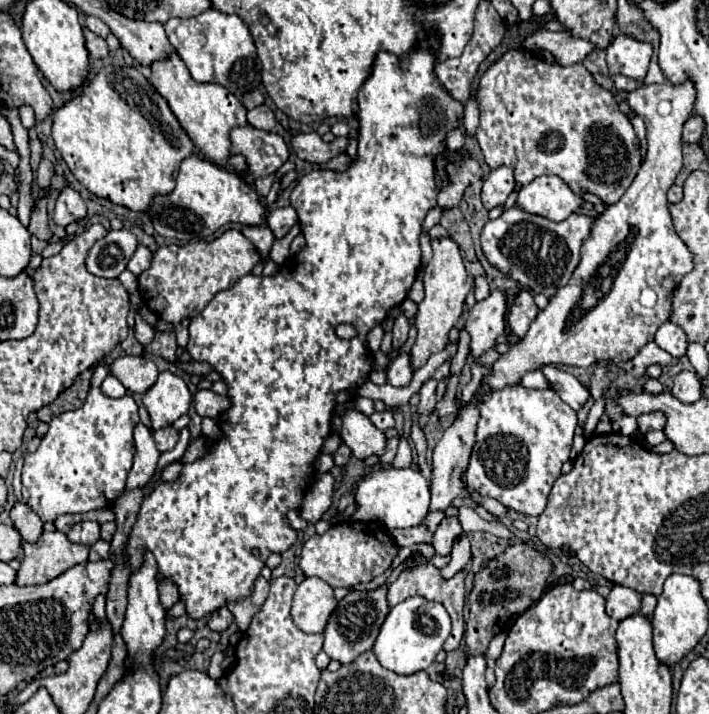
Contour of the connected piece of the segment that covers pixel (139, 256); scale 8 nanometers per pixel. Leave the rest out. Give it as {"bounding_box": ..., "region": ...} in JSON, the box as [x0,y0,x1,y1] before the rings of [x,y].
{"bounding_box":[128,244,152,276],"region":[[[140,244],[138,250],[134,252],[134,256],[132,256],[130,262],[128,262],[128,270],[130,270],[134,276],[140,276],[140,274],[150,266],[150,262],[152,262],[152,250],[150,250],[148,246]]]}

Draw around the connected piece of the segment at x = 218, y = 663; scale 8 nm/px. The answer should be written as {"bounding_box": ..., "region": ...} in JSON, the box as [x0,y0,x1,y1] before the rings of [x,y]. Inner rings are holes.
{"bounding_box":[208,652,224,680],"region":[[[216,652],[216,654],[212,656],[210,666],[208,666],[208,676],[210,676],[212,680],[218,680],[218,678],[224,674],[224,670],[222,670],[222,660],[224,660],[222,652]]]}

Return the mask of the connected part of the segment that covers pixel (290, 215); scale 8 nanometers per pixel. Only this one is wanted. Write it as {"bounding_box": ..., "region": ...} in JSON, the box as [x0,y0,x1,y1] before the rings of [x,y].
{"bounding_box":[268,206,298,238],"region":[[[284,206],[284,208],[274,208],[268,214],[268,226],[272,228],[276,238],[282,238],[294,224],[298,224],[298,214],[292,206]]]}

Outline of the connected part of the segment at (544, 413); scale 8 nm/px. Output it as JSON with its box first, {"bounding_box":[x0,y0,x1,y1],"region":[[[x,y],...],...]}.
{"bounding_box":[466,386,578,516],"region":[[[514,386],[506,390],[494,390],[490,398],[480,404],[480,414],[482,418],[478,422],[474,454],[466,472],[468,484],[478,494],[500,500],[510,510],[540,516],[546,508],[552,484],[560,476],[560,468],[570,456],[572,438],[578,424],[576,412],[566,402],[562,402],[554,390],[528,390],[524,386]]]}

